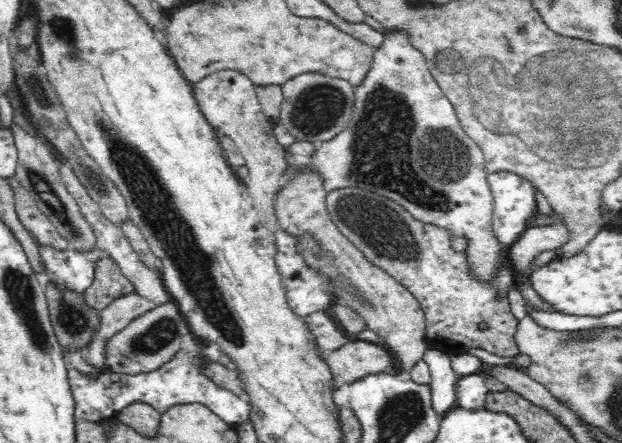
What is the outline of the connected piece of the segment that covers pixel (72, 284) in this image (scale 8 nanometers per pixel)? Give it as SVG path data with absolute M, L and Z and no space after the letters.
M39 243L37 245L42 263L46 268L43 282L45 282L44 279L47 279L47 282L54 282L56 286L64 290L72 290L78 294L84 294L86 288L94 281L96 262L105 254L101 248L92 248L84 253L74 249L58 251L49 245L39 245Z

